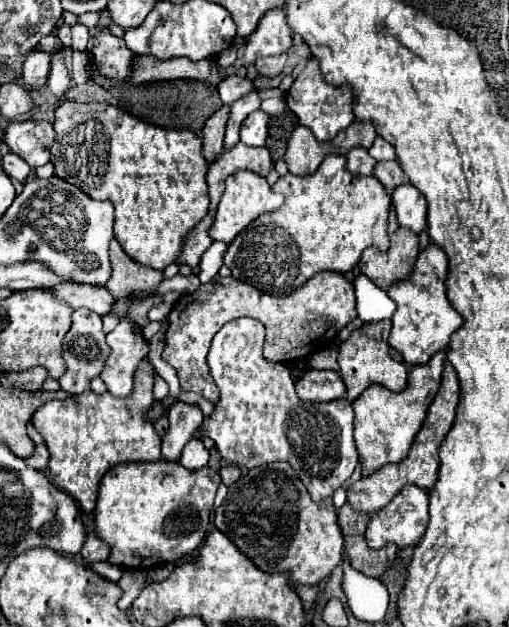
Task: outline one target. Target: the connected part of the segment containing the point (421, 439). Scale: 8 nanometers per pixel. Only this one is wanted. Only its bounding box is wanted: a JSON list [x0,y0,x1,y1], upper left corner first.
[348,361,460,513]

